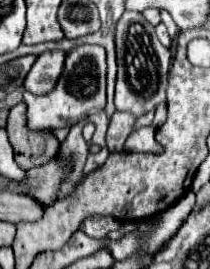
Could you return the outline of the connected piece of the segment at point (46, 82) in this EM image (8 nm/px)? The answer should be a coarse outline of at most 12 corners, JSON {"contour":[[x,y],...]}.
{"contour":[[65,51],[37,57],[23,87],[49,93],[63,71]]}

